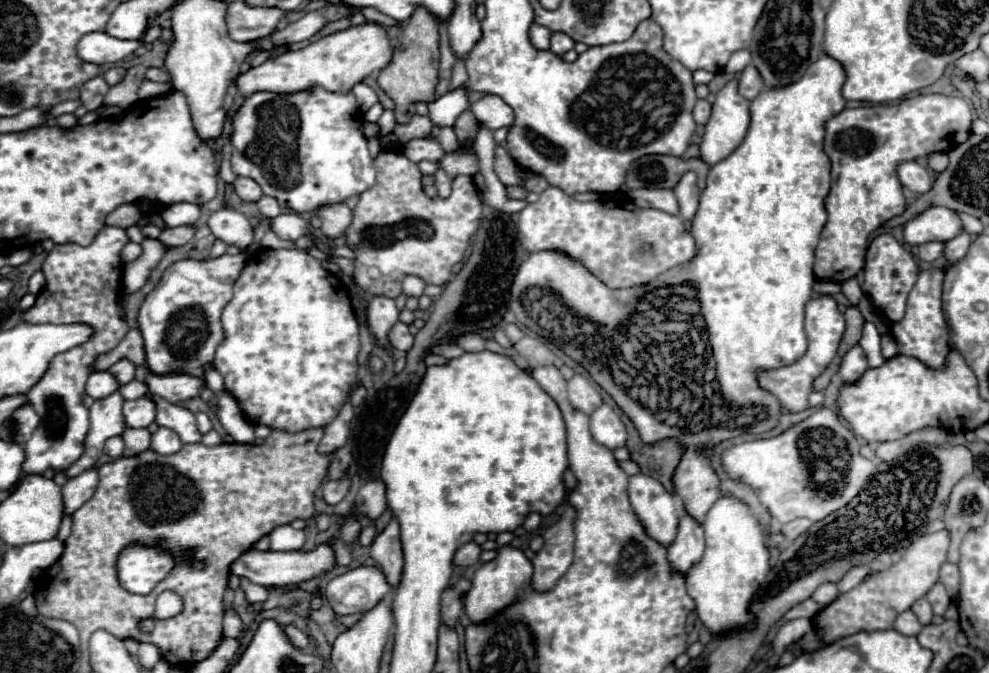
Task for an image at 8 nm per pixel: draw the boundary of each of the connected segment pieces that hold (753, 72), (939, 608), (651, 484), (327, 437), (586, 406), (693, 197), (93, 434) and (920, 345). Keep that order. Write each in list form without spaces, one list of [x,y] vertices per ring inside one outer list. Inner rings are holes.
[[[752,64],[742,70],[742,74],[738,76],[738,82],[740,82],[740,94],[746,100],[754,100],[764,88],[764,82],[762,82],[762,76],[758,74],[758,68]]]
[[[940,582],[930,588],[930,592],[926,594],[926,600],[932,604],[932,610],[934,610],[934,614],[938,614],[938,616],[942,616],[942,614],[946,612],[948,604],[950,604],[950,598],[948,598],[948,594],[946,594],[946,588],[944,588]]]
[[[646,474],[630,476],[628,496],[646,532],[656,542],[670,546],[680,520],[680,504],[676,498],[658,480]]]
[[[344,404],[340,414],[334,418],[334,422],[326,426],[326,434],[322,438],[322,454],[332,454],[346,444],[352,418],[354,418],[352,404]]]
[[[578,374],[568,380],[568,400],[576,410],[582,410],[584,414],[592,414],[598,406],[602,406],[600,392],[584,376]]]
[[[688,172],[682,176],[680,184],[674,188],[674,194],[678,198],[678,206],[680,206],[680,218],[684,222],[690,222],[698,210],[698,198],[700,198],[700,190],[696,186],[696,174]]]
[[[114,392],[102,400],[96,400],[90,406],[90,430],[86,436],[86,452],[78,462],[74,462],[64,472],[68,478],[78,476],[80,472],[92,468],[102,456],[104,442],[112,436],[120,436],[122,430],[126,430],[122,404],[124,404],[124,398],[120,396],[120,392]]]
[[[960,232],[956,238],[952,238],[950,242],[944,244],[946,262],[940,268],[924,270],[924,272],[918,274],[918,280],[916,280],[914,288],[910,290],[910,294],[908,294],[908,306],[906,306],[904,318],[902,318],[902,322],[896,322],[892,326],[892,336],[896,340],[898,354],[912,356],[912,358],[920,360],[922,364],[926,364],[932,370],[944,370],[946,368],[946,358],[950,354],[948,324],[946,324],[944,314],[942,314],[942,284],[944,284],[944,276],[946,276],[946,270],[952,264],[960,262],[966,256],[970,242],[972,242],[972,236],[968,232]]]

